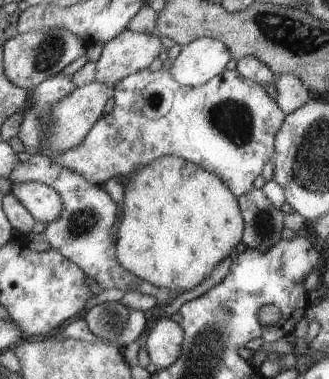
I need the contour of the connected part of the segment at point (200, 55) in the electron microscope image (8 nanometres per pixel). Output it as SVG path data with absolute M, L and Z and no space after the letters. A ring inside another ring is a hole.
M200 38L182 47L169 72L180 85L196 87L222 73L232 58L225 42Z

